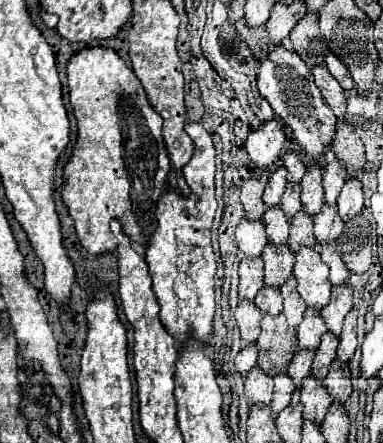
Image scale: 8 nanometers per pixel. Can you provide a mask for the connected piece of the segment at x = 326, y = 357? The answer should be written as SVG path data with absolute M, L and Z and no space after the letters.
M324 333L322 343L316 349L316 355L312 361L312 377L316 377L318 383L322 383L324 377L328 375L328 367L336 357L336 347L338 347L338 339L332 337L332 333Z

